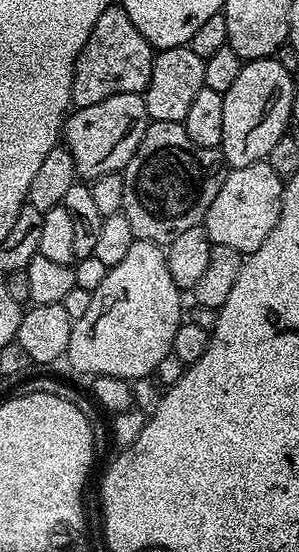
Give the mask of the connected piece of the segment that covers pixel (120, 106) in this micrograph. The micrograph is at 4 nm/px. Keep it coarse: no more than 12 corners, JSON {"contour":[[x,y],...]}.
{"contour":[[139,94],[73,109],[62,142],[81,179],[118,174],[150,119]]}

